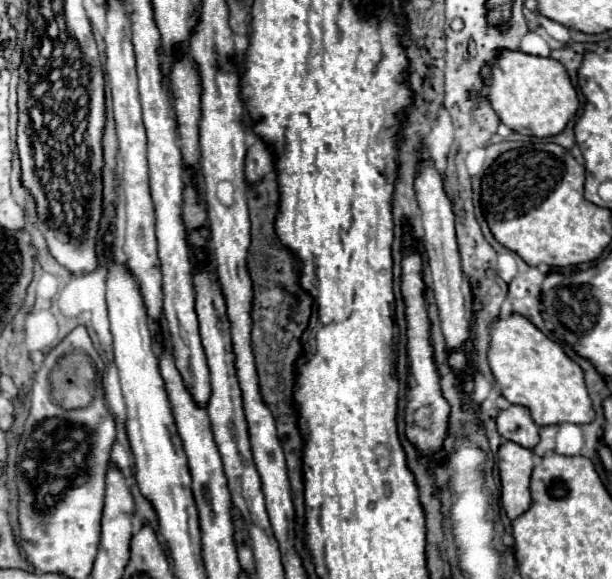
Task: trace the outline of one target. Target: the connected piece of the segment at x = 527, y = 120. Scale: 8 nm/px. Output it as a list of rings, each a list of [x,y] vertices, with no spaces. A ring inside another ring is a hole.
[[[501,51],[493,63],[487,99],[501,123],[521,135],[539,139],[559,135],[579,109],[579,97],[567,69],[551,57],[535,57],[523,51]]]

